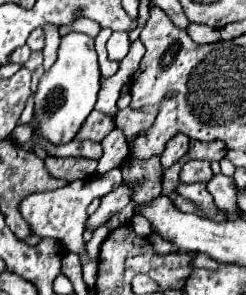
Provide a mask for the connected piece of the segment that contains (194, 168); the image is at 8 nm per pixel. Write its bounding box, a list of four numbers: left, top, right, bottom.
[179,160,209,184]

